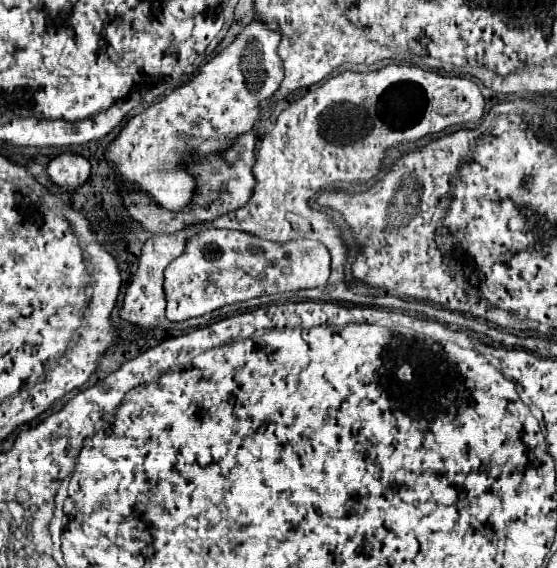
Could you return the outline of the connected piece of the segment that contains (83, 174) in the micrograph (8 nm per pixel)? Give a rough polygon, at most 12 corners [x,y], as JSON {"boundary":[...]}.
{"boundary":[[61,153],[47,173],[63,189],[89,179],[91,165],[79,153]]}

